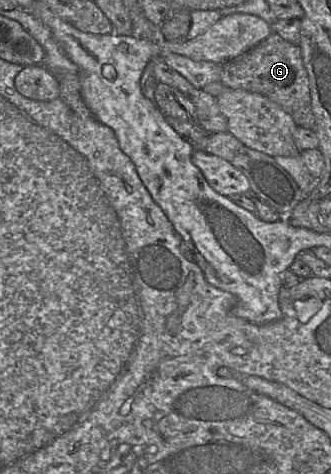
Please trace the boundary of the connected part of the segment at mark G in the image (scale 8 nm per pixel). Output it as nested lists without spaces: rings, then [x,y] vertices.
[[[272,32],[259,45],[223,63],[220,82],[229,89],[245,90],[267,97],[288,113],[297,126],[314,130],[309,79],[301,49],[298,44],[284,40],[277,33]]]

